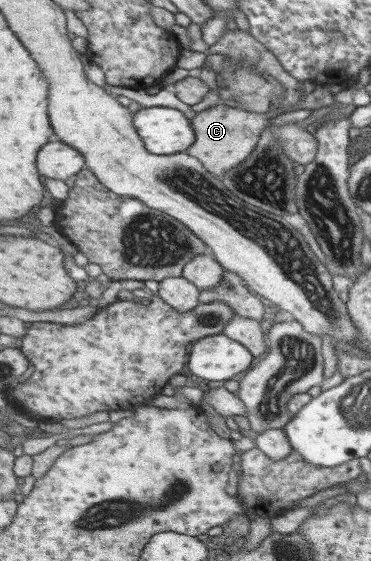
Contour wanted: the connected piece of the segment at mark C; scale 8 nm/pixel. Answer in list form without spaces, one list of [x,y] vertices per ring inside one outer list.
[[[219,102],[207,110],[198,112],[196,117],[191,120],[196,141],[194,147],[190,147],[187,152],[202,159],[202,163],[206,163],[206,167],[210,167],[210,171],[214,171],[214,175],[222,175],[222,173],[238,167],[253,154],[263,131],[270,126],[270,119],[274,117],[274,113],[262,115]]]

